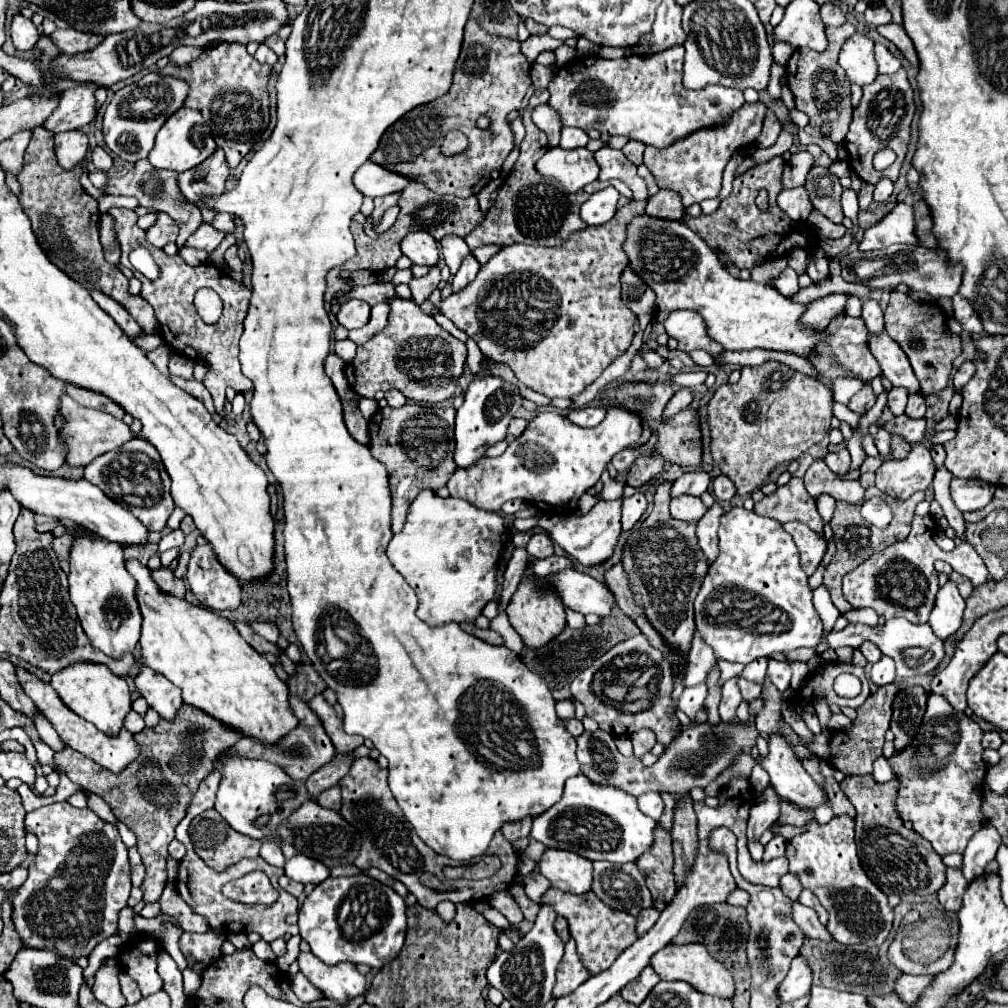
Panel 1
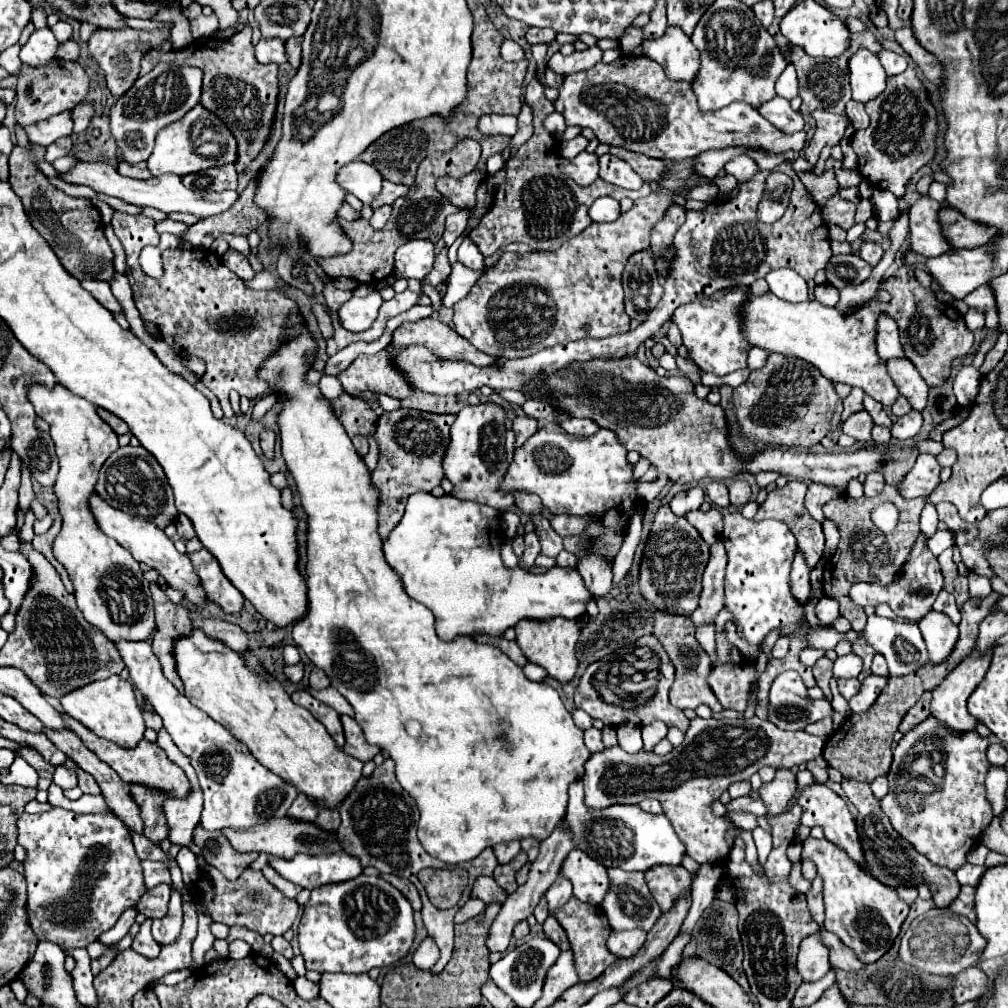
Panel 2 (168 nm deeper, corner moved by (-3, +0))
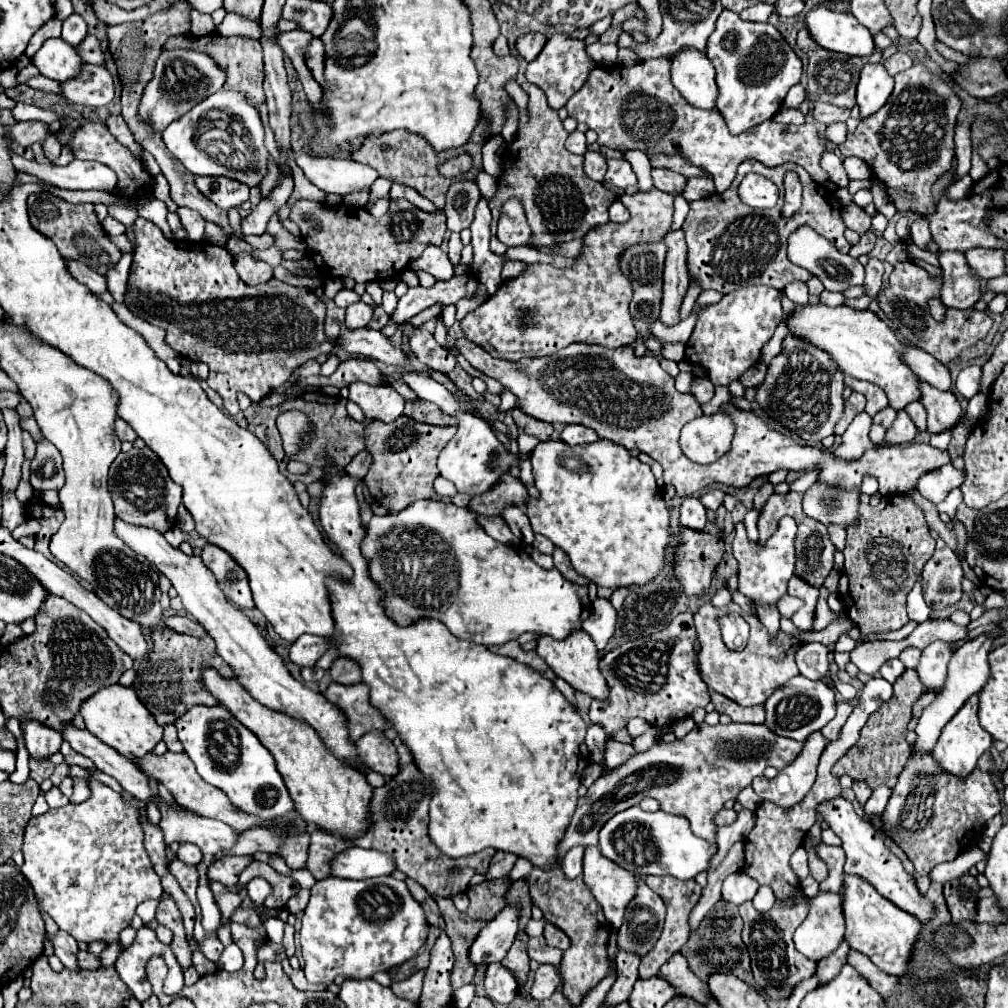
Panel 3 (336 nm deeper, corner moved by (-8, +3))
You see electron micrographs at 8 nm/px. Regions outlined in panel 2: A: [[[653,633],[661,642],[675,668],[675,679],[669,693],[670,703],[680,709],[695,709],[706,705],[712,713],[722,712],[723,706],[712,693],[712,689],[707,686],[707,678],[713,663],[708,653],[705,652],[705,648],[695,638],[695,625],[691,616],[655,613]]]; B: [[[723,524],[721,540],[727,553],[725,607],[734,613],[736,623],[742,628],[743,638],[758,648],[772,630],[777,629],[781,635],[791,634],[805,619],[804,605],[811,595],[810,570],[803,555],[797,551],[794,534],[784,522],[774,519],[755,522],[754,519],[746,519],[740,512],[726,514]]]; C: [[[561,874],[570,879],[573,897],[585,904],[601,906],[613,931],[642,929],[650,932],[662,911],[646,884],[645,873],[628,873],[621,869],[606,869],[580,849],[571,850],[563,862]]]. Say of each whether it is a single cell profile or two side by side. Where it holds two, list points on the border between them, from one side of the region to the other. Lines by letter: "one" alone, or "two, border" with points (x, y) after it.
A: one
B: two, border (797, 551), (794, 554), (788, 574), (788, 590), (803, 607)
C: two, border (608, 869), (610, 885), (601, 901), (601, 905)

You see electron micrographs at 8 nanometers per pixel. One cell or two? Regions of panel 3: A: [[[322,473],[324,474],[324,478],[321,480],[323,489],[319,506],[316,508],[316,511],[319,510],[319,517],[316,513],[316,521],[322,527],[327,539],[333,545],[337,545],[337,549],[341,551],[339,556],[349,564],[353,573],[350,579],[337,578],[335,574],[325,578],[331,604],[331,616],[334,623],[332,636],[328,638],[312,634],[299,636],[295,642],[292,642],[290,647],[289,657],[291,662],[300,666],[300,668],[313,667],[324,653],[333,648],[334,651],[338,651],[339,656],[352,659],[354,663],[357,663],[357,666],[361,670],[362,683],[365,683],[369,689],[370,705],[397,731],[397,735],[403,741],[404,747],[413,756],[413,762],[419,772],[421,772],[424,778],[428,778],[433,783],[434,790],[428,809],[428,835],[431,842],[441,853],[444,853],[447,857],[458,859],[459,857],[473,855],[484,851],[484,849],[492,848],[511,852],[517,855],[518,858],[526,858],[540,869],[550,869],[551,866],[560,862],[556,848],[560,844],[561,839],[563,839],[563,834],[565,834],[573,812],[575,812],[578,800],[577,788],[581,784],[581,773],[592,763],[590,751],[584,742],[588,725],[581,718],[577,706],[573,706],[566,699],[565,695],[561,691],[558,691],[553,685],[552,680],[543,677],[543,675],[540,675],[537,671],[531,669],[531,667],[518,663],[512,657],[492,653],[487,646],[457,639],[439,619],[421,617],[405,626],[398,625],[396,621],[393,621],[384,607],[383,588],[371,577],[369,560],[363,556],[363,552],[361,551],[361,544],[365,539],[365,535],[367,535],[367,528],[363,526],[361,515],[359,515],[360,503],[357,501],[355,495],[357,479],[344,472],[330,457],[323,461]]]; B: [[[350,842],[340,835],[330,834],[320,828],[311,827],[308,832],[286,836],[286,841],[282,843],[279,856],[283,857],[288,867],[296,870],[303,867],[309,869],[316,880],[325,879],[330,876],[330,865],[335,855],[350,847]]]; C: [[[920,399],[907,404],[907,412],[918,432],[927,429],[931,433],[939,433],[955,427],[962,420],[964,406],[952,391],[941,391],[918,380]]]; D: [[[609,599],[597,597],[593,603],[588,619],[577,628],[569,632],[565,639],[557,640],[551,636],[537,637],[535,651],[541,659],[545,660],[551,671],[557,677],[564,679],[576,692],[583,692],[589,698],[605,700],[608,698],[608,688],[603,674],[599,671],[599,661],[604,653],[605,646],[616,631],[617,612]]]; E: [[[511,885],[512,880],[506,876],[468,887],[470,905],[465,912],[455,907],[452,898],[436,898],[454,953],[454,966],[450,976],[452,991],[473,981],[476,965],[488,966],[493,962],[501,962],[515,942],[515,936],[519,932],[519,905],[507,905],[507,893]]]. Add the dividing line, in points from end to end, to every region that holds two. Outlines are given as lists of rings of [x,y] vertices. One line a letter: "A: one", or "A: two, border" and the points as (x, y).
A: one
B: two, border (309, 831), (307, 849), (306, 866)
C: two, border (917, 400), (922, 404), (926, 412), (926, 428)
D: two, border (582, 627), (592, 639), (600, 654)
E: two, border (507, 905), (484, 926), (468, 948), (469, 958), (475, 966)

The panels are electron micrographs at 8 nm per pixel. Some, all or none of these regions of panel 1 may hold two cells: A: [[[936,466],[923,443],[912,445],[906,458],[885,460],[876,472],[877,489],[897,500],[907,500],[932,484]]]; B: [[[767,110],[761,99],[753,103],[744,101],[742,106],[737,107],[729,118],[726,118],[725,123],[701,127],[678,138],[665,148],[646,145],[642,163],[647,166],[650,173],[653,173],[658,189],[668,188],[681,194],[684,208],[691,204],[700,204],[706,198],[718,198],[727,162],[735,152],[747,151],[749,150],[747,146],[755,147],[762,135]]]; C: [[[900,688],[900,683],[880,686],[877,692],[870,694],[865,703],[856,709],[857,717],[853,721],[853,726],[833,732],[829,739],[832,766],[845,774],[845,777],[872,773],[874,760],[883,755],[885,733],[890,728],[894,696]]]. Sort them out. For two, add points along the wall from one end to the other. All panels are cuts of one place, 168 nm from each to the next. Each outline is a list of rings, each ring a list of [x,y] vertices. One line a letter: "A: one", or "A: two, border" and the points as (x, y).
A: one
B: one
C: one

